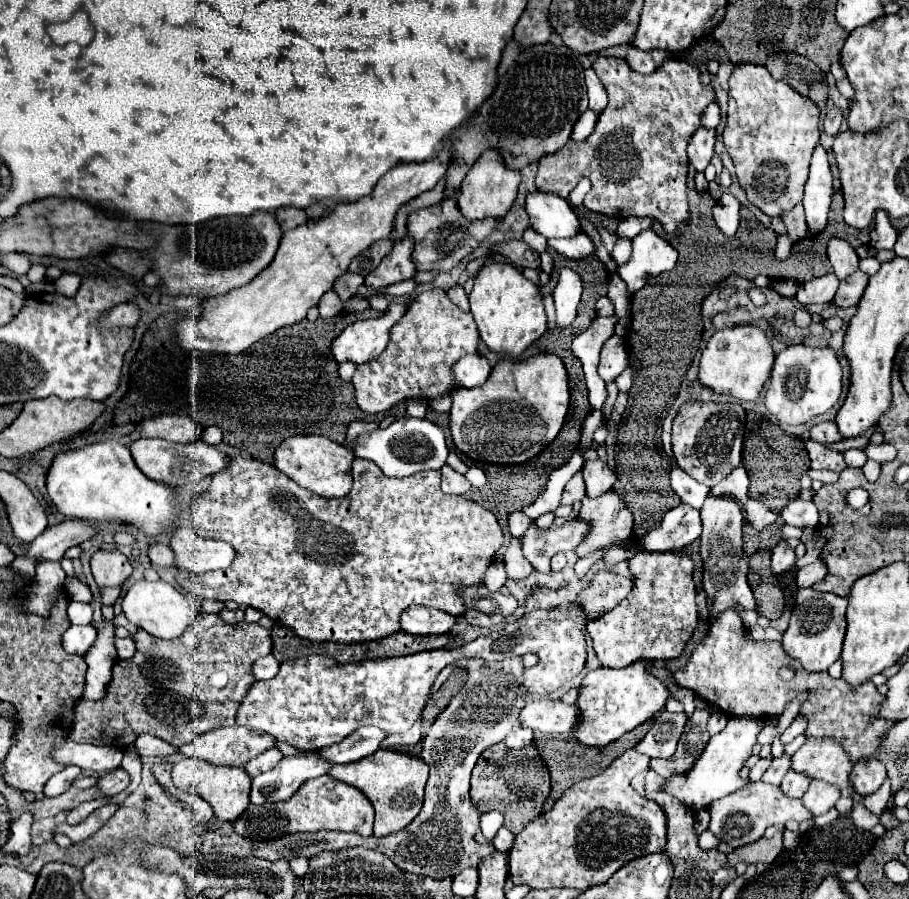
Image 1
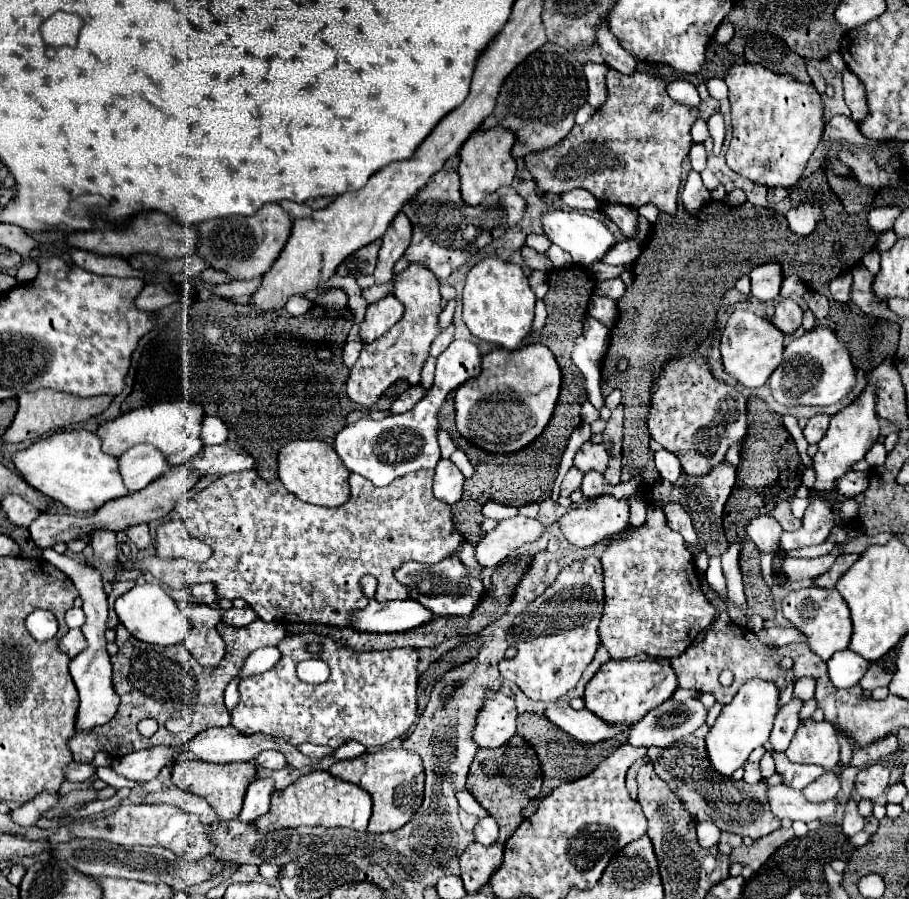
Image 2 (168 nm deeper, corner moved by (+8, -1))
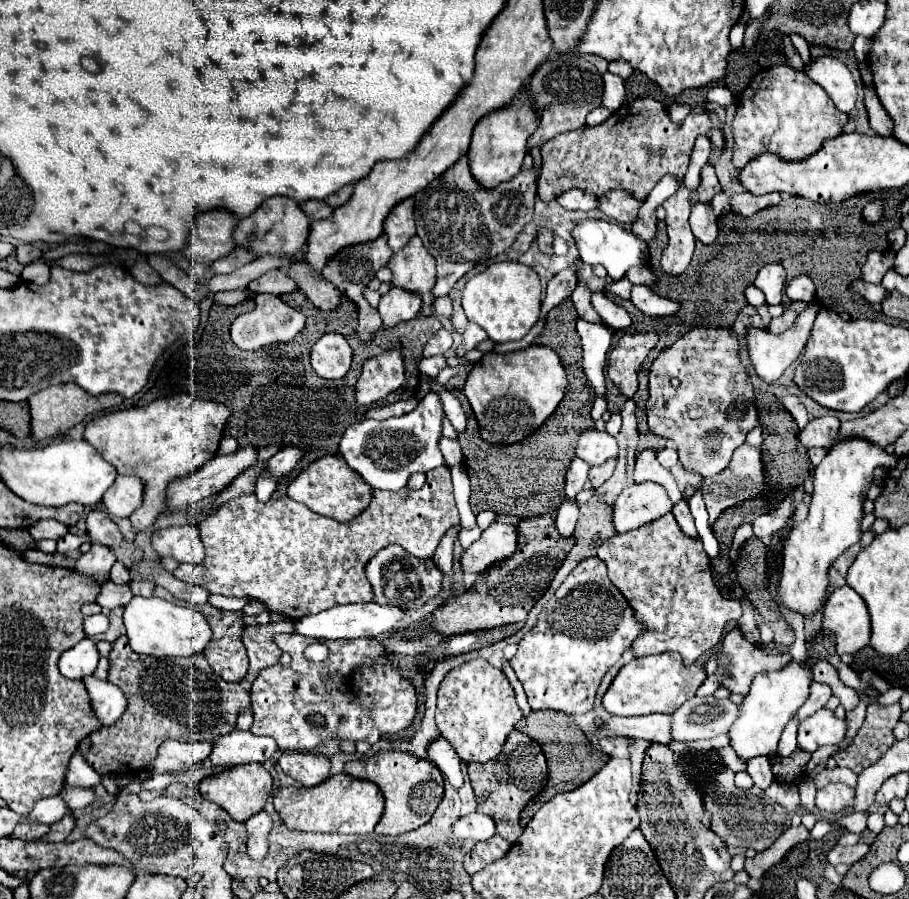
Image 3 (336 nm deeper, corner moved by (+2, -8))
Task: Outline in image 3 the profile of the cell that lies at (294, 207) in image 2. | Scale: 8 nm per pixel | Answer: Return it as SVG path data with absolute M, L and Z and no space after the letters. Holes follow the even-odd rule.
M309 200L305 204L301 204L301 210L305 212L305 216L313 222L313 220L323 220L329 218L333 214L333 208L329 208L325 202L321 200Z

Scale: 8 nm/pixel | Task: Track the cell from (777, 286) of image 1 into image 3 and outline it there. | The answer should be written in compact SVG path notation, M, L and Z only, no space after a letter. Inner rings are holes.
M801 274L801 276L795 276L789 284L787 284L787 296L791 300L801 300L801 302L811 302L815 298L815 284L811 282L809 276Z

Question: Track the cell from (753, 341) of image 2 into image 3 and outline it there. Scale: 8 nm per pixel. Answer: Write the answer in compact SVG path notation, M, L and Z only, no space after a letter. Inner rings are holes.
M811 302L809 308L797 318L797 324L793 328L789 328L787 332L775 336L771 334L767 328L755 328L755 326L747 326L747 334L745 334L745 342L747 342L747 352L751 358L751 364L757 372L757 376L765 382L777 382L781 378L781 374L801 356L801 350L805 348L807 340L809 340L809 332L813 326L813 320L817 316L817 306Z

